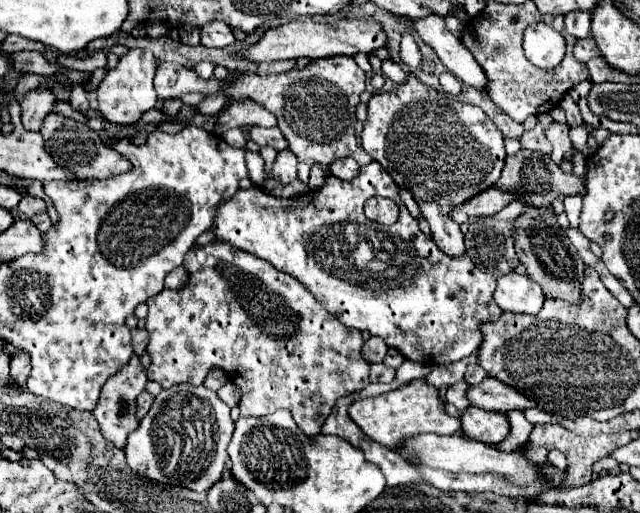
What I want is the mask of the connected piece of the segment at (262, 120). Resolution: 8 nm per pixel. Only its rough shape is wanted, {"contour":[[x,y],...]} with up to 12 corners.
{"contour":[[232,99],[216,133],[242,125],[276,127],[276,117],[252,99]]}

